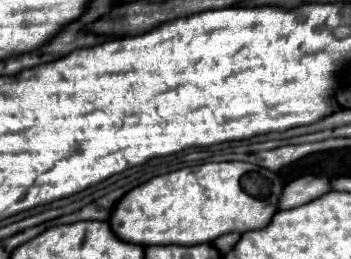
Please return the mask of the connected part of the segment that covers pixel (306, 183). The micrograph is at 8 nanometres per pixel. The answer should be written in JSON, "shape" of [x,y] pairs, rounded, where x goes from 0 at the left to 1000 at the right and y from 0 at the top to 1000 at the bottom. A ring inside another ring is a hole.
{"shape":[[[869,676],[852,691],[835,691],[812,714],[812,745],[801,745],[801,792],[789,792],[801,815],[806,807],[835,807],[852,792],[869,792],[920,745],[937,737],[937,691],[932,683],[903,683],[903,676]]]}

